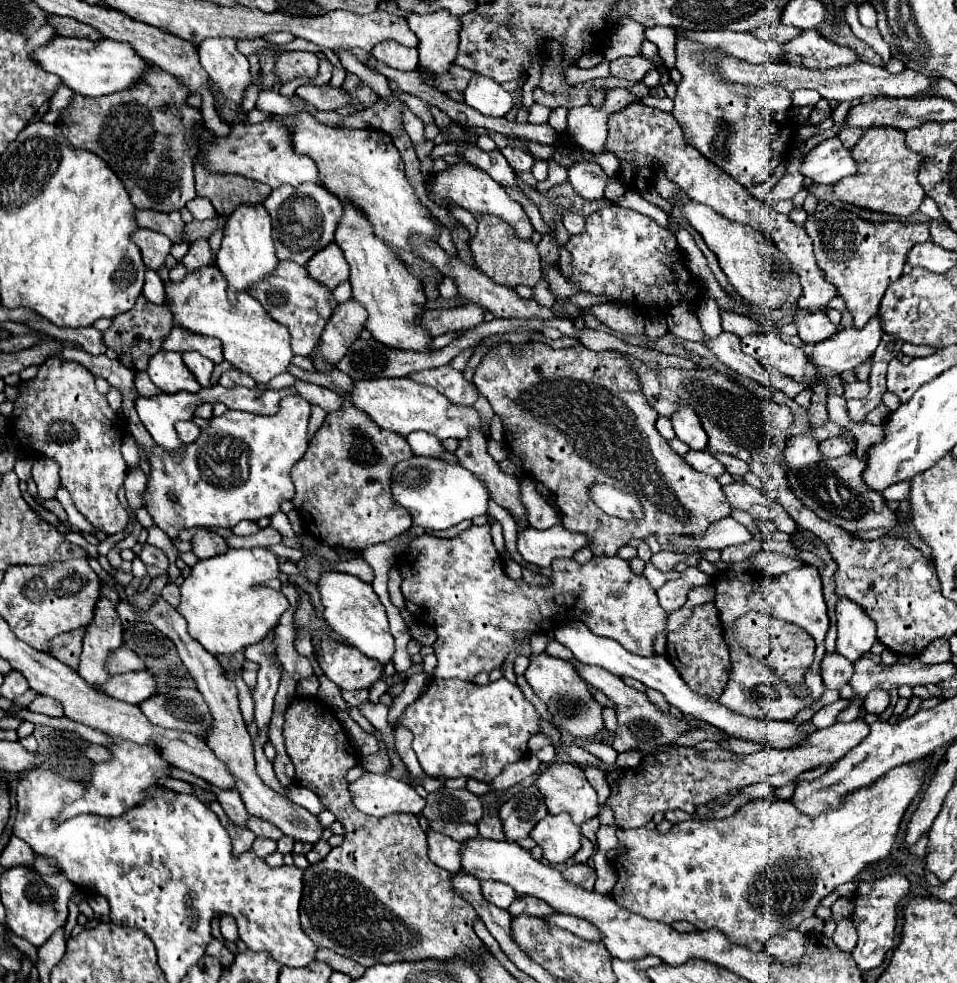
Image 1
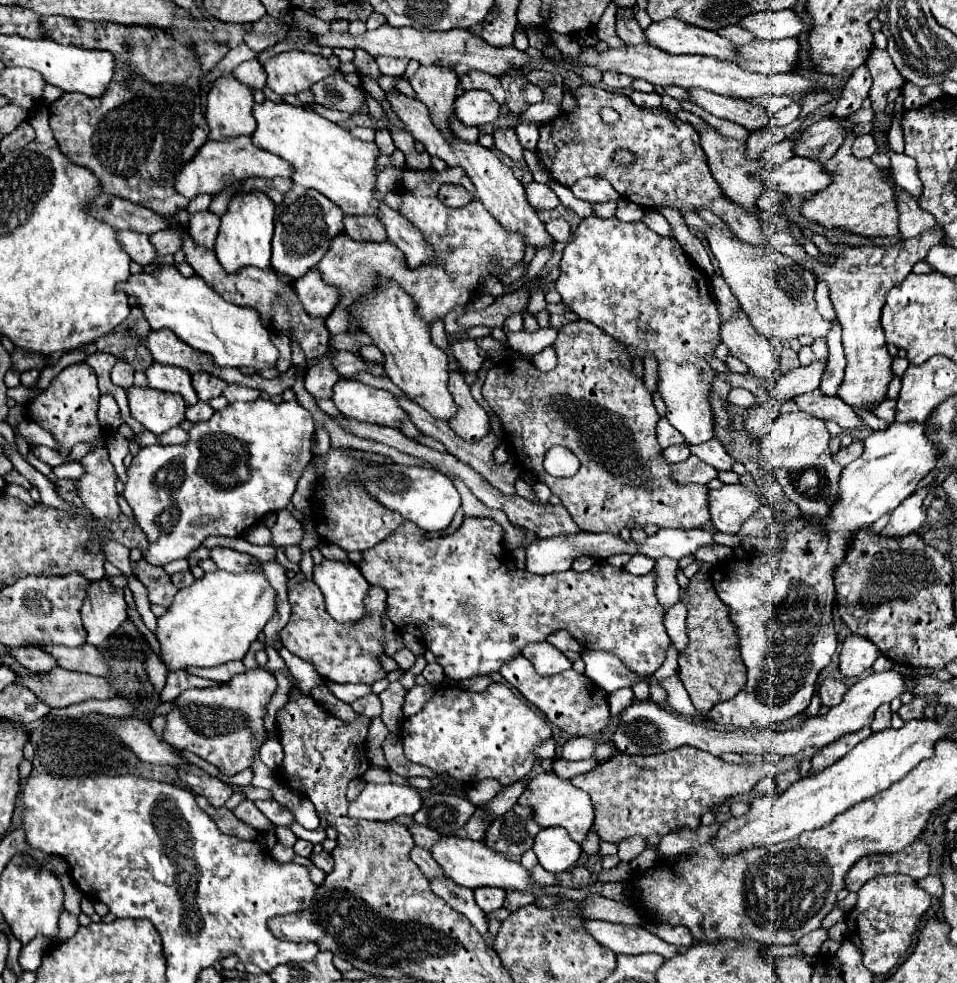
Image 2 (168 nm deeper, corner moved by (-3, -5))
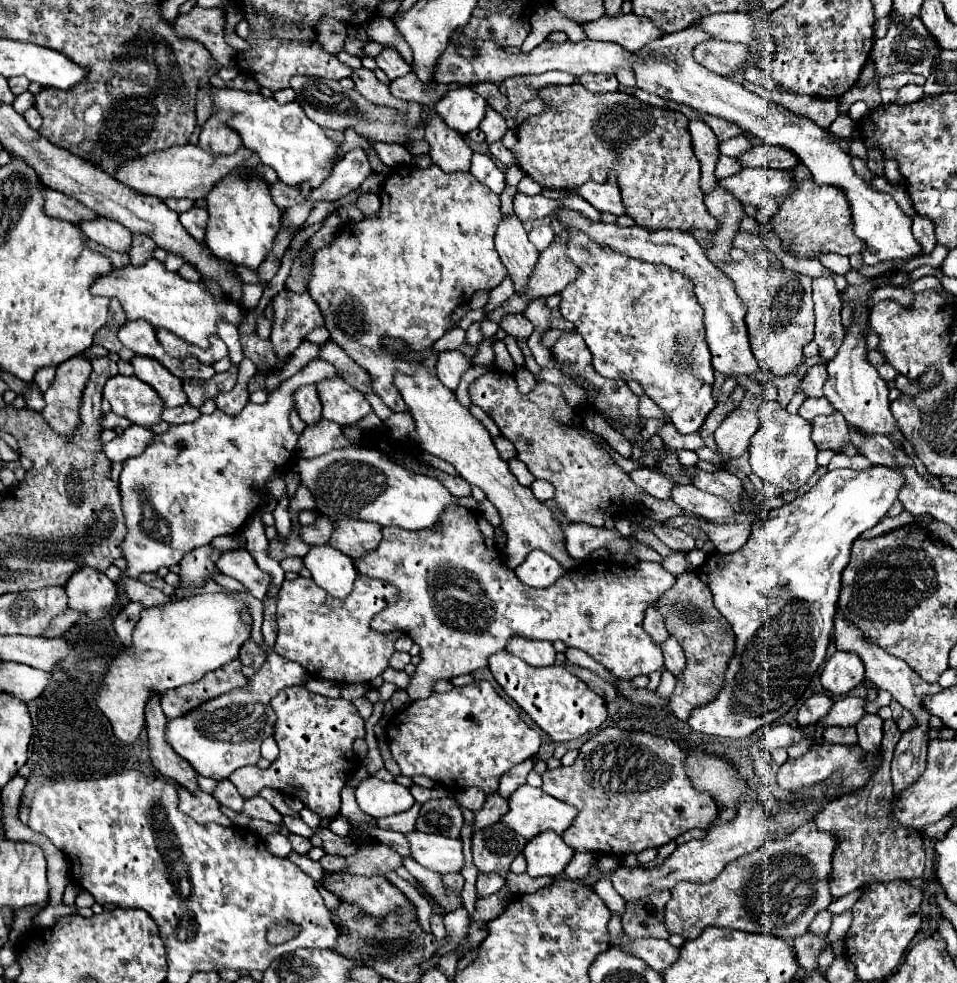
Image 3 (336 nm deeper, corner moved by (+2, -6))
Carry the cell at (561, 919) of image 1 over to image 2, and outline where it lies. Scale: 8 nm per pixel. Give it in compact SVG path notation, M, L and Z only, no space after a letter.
M584 921L584 929L604 947L616 955L640 955L640 953L658 953L664 959L672 959L678 949L664 943L654 933L638 925L620 925L608 921Z

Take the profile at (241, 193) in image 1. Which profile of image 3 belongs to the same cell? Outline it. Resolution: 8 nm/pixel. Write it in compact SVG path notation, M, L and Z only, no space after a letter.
M277 182L277 184L271 184L271 196L273 196L273 202L281 208L281 210L287 210L291 206L297 206L301 204L309 192L311 192L311 184L305 182L305 184L297 184L297 186L289 186L289 184L283 184L283 182Z

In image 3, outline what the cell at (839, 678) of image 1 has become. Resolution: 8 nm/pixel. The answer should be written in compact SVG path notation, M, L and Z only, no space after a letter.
M813 694L811 698L807 698L803 702L803 708L799 708L799 714L797 714L797 722L801 726L807 726L807 724L815 724L819 722L829 710L831 710L833 702L827 694Z

